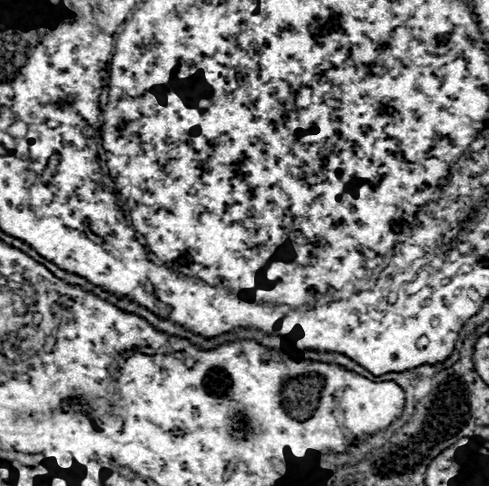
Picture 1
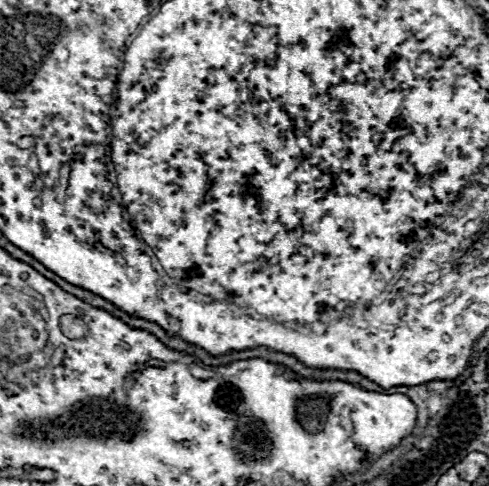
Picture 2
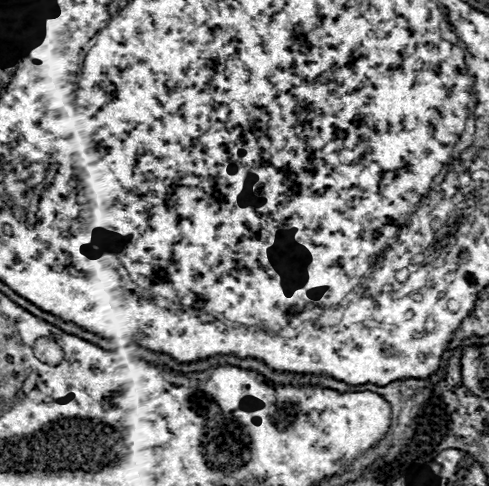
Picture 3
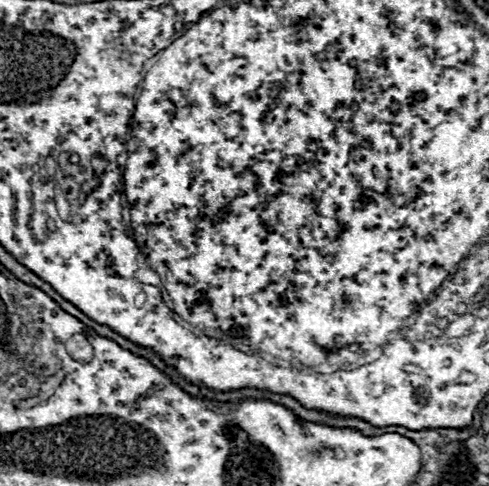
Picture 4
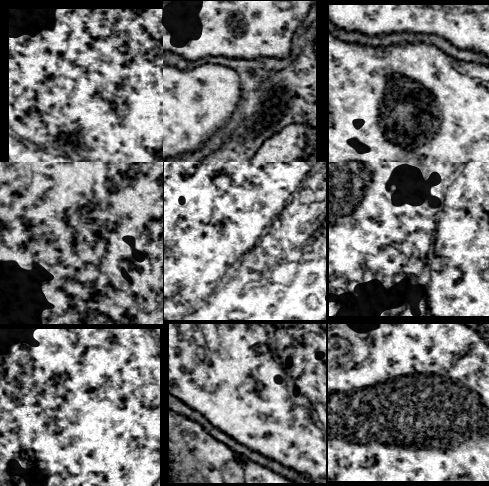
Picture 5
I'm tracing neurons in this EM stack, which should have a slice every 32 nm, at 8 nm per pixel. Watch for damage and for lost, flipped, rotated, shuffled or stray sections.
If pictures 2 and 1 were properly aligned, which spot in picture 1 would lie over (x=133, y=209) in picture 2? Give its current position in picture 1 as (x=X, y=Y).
(x=123, y=196)

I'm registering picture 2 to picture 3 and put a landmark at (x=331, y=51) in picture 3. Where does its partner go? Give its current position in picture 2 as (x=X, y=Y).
(x=371, y=52)

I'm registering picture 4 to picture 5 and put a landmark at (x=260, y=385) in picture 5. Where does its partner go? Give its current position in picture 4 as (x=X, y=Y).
(x=110, y=261)

